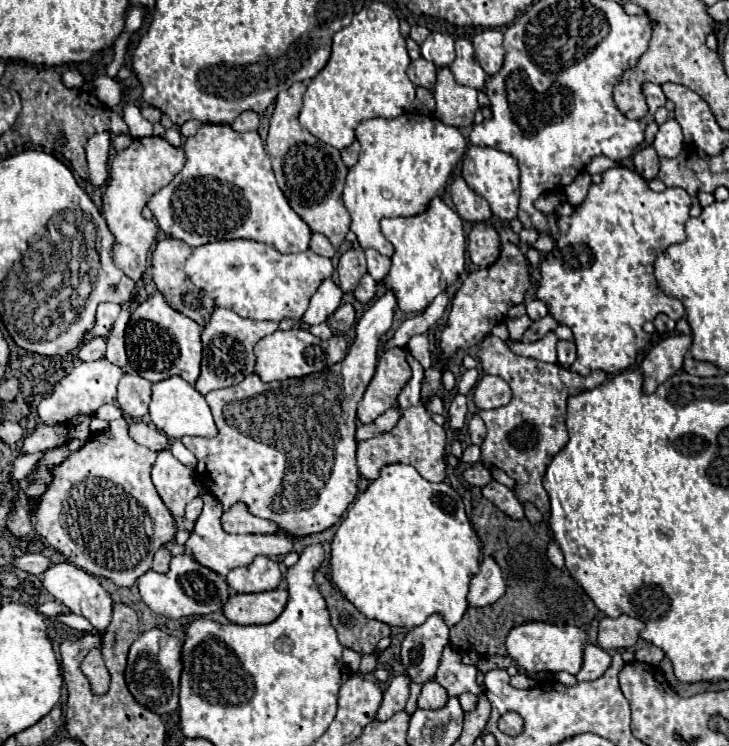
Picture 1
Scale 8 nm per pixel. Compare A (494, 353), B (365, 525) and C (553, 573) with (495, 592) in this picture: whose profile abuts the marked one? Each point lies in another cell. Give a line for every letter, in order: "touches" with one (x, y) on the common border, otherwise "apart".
A: apart
B: touches (470, 581)
C: touches (502, 576)

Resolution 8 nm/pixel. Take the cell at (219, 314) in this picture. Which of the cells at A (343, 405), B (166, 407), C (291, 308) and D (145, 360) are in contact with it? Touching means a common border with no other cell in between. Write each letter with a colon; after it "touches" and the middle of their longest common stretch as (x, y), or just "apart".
A: touches (230, 385)
B: touches (197, 390)
C: touches (246, 317)
D: touches (202, 355)

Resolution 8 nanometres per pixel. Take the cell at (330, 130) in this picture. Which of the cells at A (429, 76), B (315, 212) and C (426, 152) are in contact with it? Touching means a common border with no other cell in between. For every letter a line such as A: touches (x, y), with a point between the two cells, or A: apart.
A: touches (409, 77)
B: touches (307, 129)
C: touches (379, 117)

